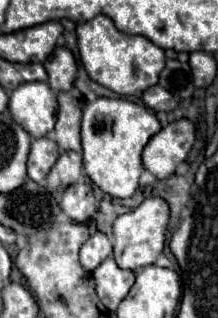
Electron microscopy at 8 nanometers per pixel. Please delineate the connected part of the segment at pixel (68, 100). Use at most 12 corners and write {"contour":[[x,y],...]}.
{"contour":[[77,88],[59,92],[59,112],[47,136],[61,150],[81,152],[81,106]]}

